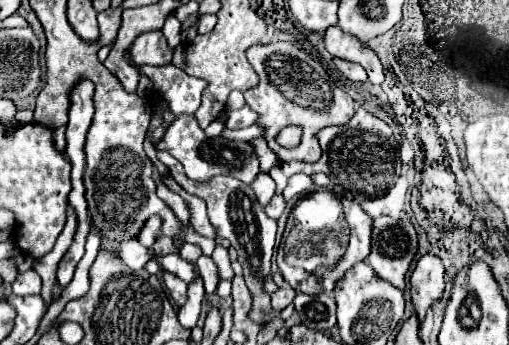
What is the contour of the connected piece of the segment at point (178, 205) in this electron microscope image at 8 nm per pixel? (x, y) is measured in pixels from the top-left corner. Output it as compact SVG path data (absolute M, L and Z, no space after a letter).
M153 171L153 180L157 184L157 196L161 198L175 212L184 226L189 226L189 209L187 203L163 184L158 171Z

